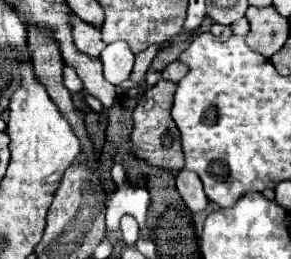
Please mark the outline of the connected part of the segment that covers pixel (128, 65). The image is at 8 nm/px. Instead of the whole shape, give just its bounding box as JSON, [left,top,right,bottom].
[101,41,133,85]

